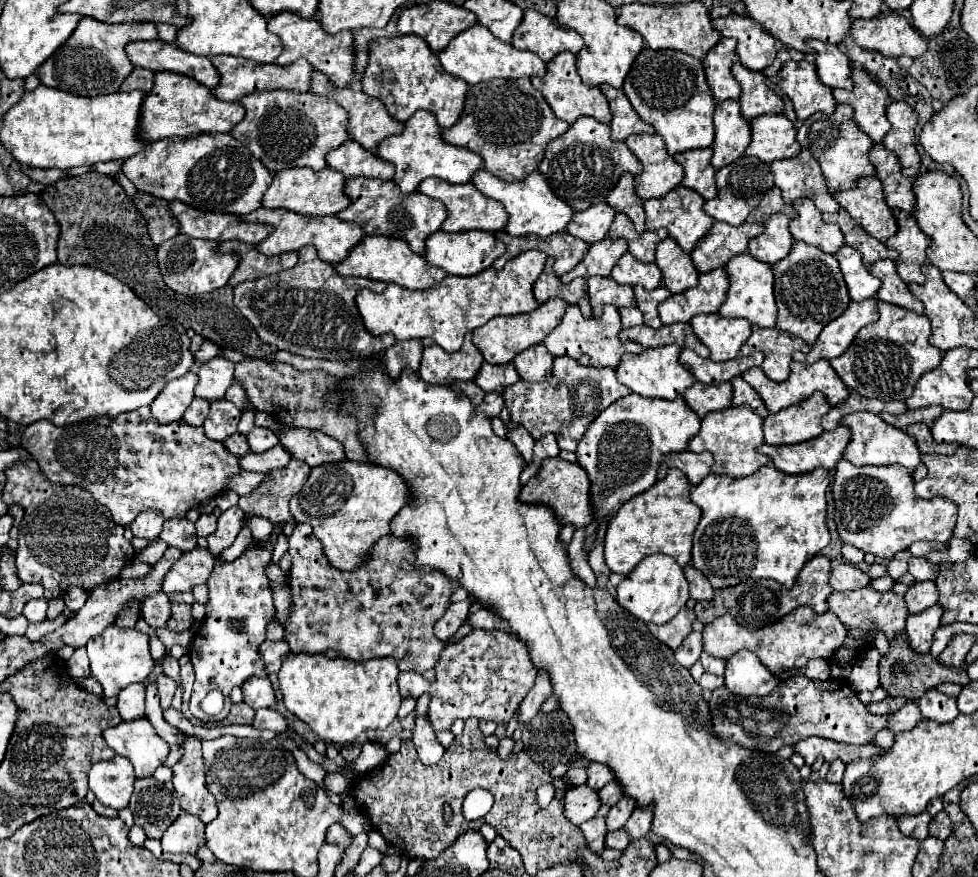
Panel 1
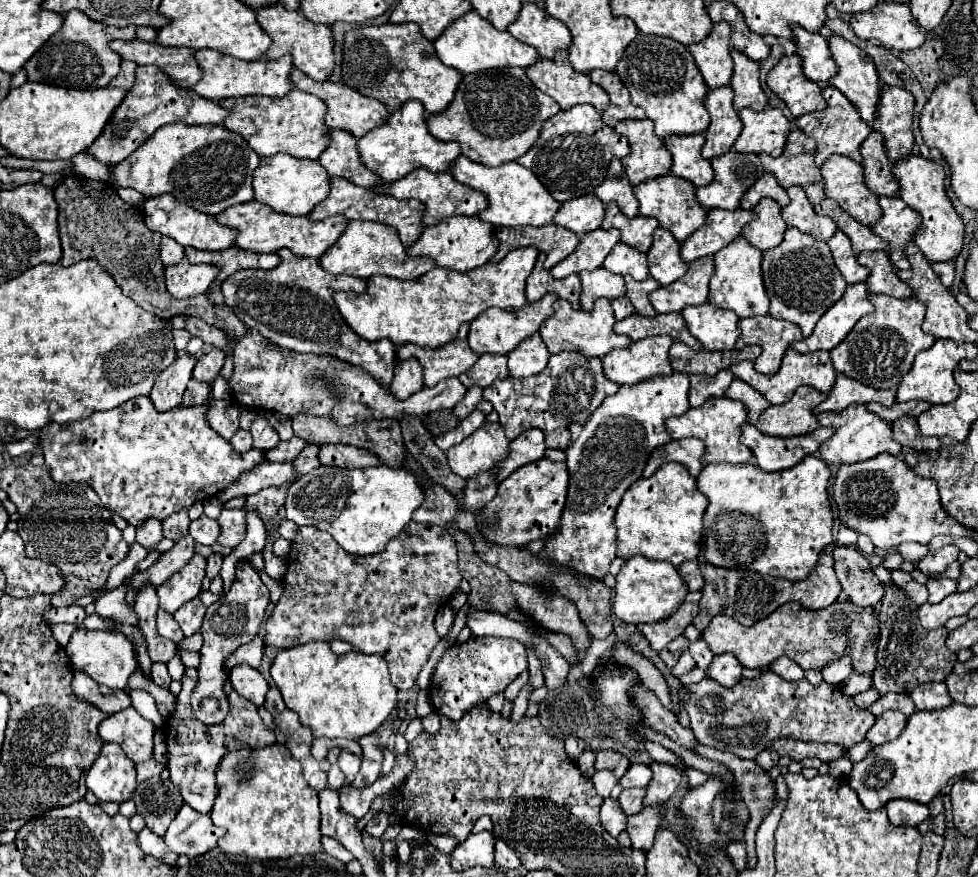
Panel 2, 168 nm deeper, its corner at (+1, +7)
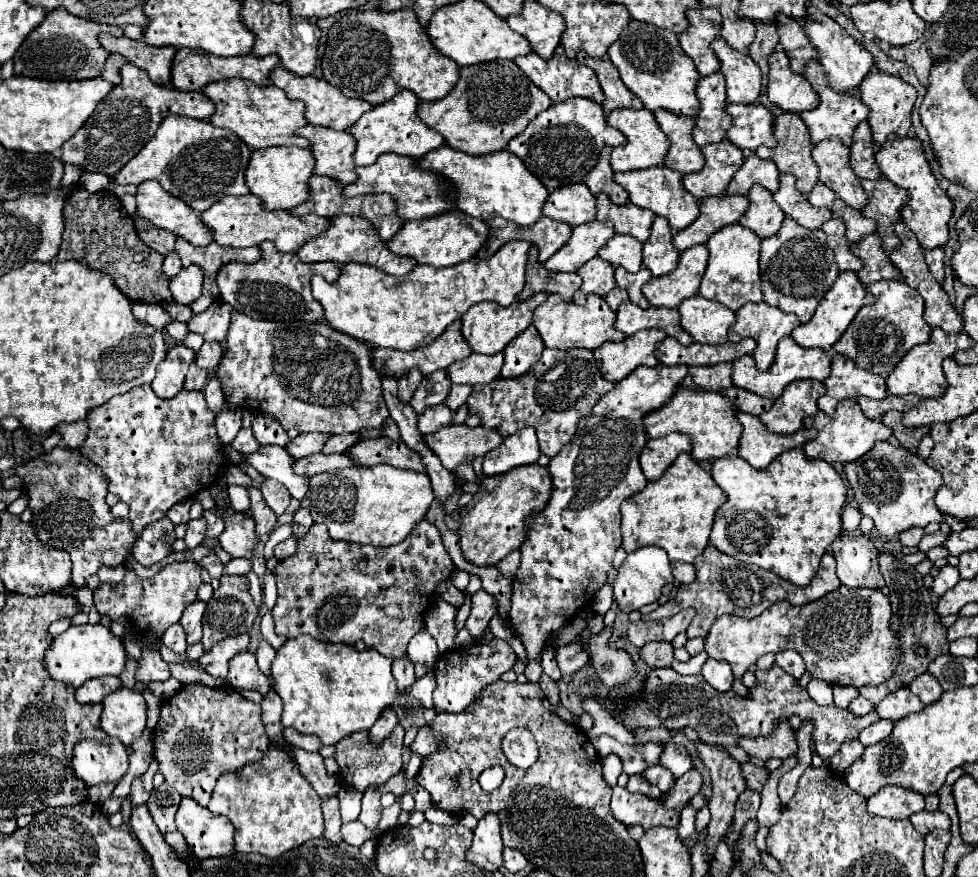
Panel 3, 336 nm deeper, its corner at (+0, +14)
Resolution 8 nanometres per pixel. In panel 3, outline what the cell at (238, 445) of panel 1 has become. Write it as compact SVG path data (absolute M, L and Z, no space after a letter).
M241 428L239 434L235 436L235 440L231 442L231 446L241 454L251 454L251 452L255 452L259 448L259 442L253 438L251 428Z

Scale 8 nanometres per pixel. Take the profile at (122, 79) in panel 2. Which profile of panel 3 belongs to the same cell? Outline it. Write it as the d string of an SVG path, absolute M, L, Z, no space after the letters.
M111 54L111 56L107 58L107 62L105 62L105 68L103 68L101 78L105 78L105 80L107 80L107 82L111 82L111 84L119 84L119 82L121 82L119 70L121 70L121 66L123 66L123 64L127 64L127 60L125 60L123 56Z

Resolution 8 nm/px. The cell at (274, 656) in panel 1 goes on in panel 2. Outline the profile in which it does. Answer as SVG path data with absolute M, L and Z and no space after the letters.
M254 637L250 643L246 645L240 645L236 651L232 651L226 661L224 661L224 671L228 673L234 665L240 665L240 663L246 663L250 667L258 667L260 661L262 661L262 653L264 653L264 647L262 647L262 639L260 637Z

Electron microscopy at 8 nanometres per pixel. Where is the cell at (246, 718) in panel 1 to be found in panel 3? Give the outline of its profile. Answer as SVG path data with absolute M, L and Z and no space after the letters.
M185 684L181 686L169 700L163 702L161 718L155 728L155 756L159 758L159 770L163 772L165 780L181 794L197 800L201 806L207 806L211 800L211 792L215 788L215 782L225 772L235 772L241 766L249 762L257 762L265 756L271 742L265 734L263 722L259 720L259 704L249 702L243 698L237 690L227 688L227 684L219 688L209 688L205 684Z

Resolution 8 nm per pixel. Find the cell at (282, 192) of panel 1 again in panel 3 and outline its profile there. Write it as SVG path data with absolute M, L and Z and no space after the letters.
M267 148L255 150L251 154L249 166L245 170L245 182L251 188L251 194L259 196L269 210L291 210L307 200L311 192L307 192L307 180L313 174L315 158L307 148Z

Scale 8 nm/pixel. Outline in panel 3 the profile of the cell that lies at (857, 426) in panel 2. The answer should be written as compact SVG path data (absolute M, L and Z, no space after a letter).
M855 400L839 402L831 416L825 414L825 412L817 412L815 416L805 420L805 428L817 428L817 432L819 432L815 440L811 440L809 444L803 446L805 454L811 456L811 458L821 458L829 464L833 464L833 462L841 462L841 464L853 462L857 458L861 458L863 454L867 454L877 442L889 440L889 436L893 434L893 430L887 428L883 422L863 416L863 410L859 408L859 404Z

